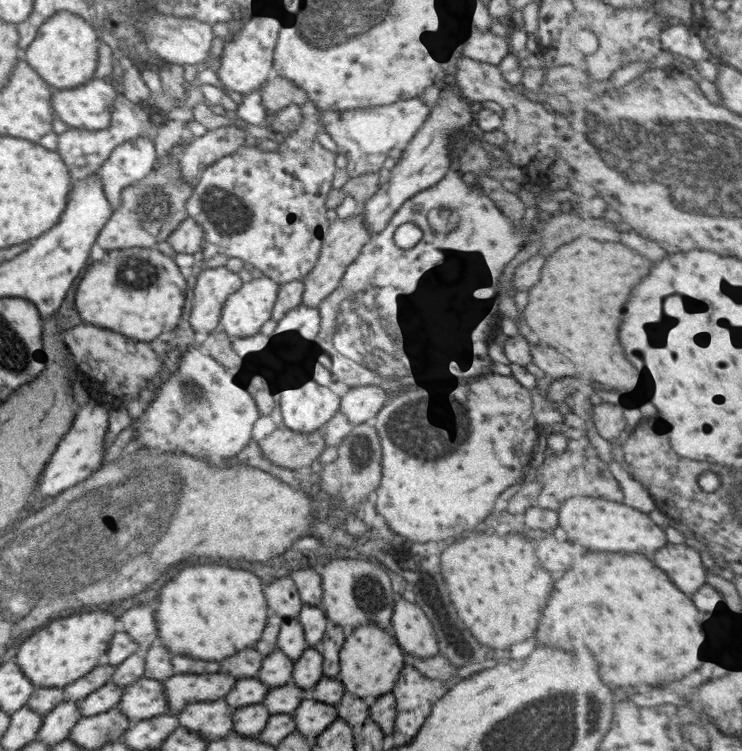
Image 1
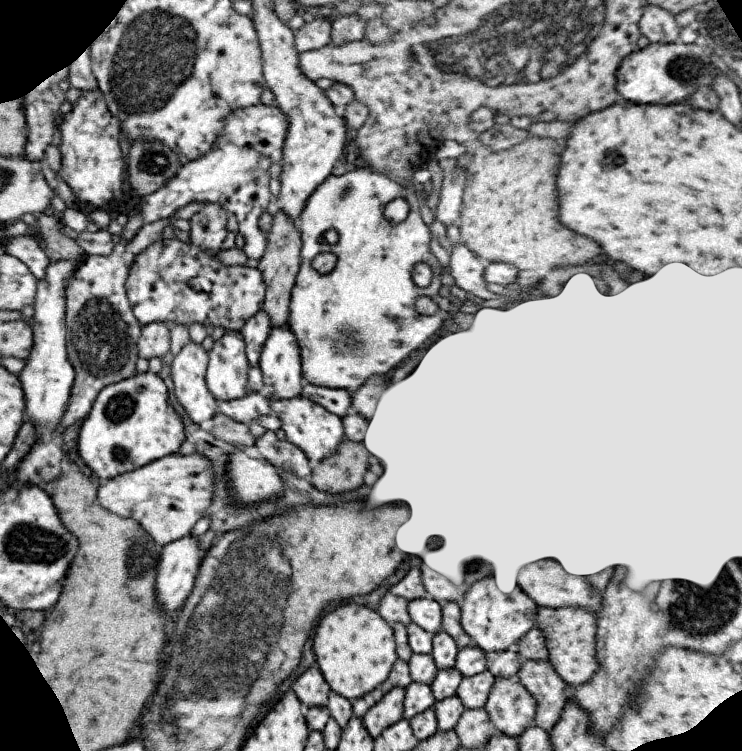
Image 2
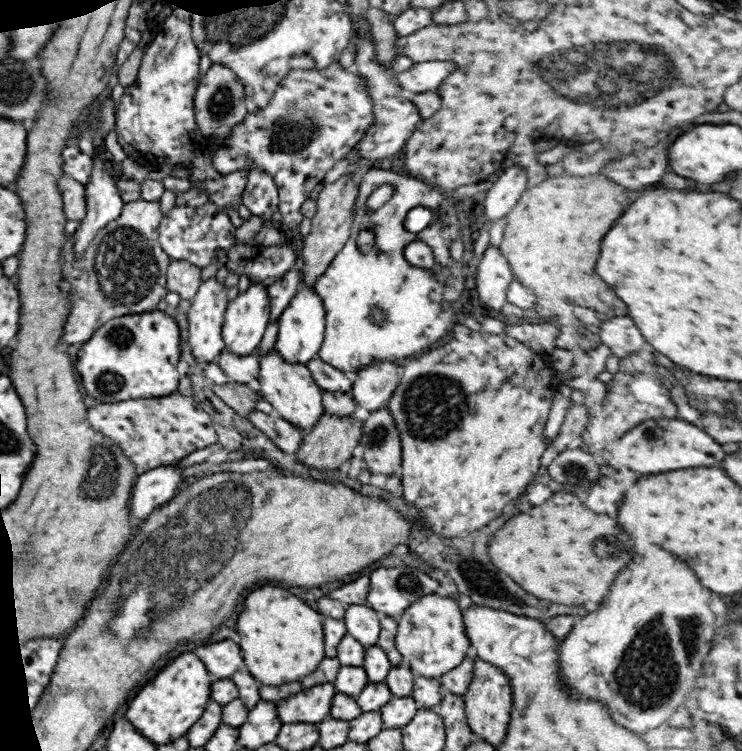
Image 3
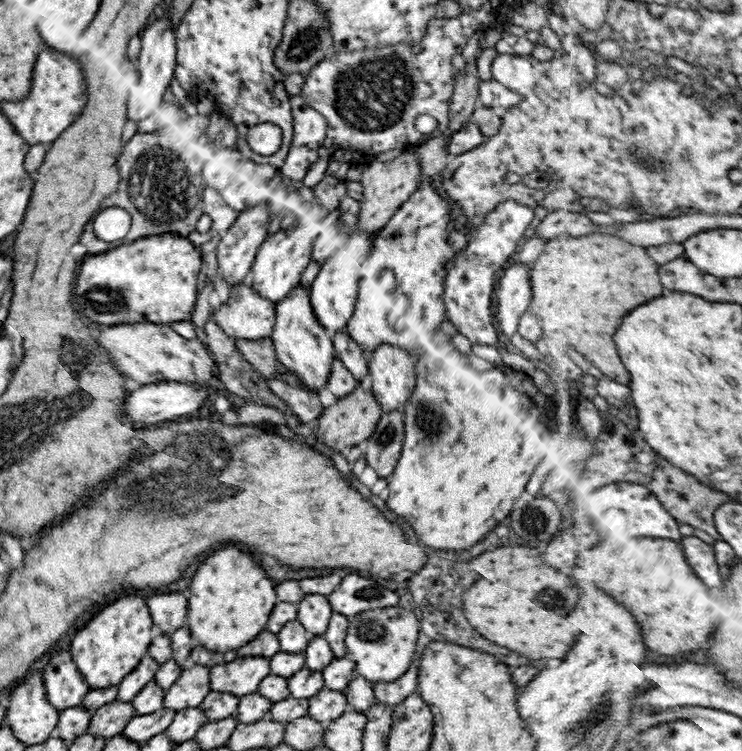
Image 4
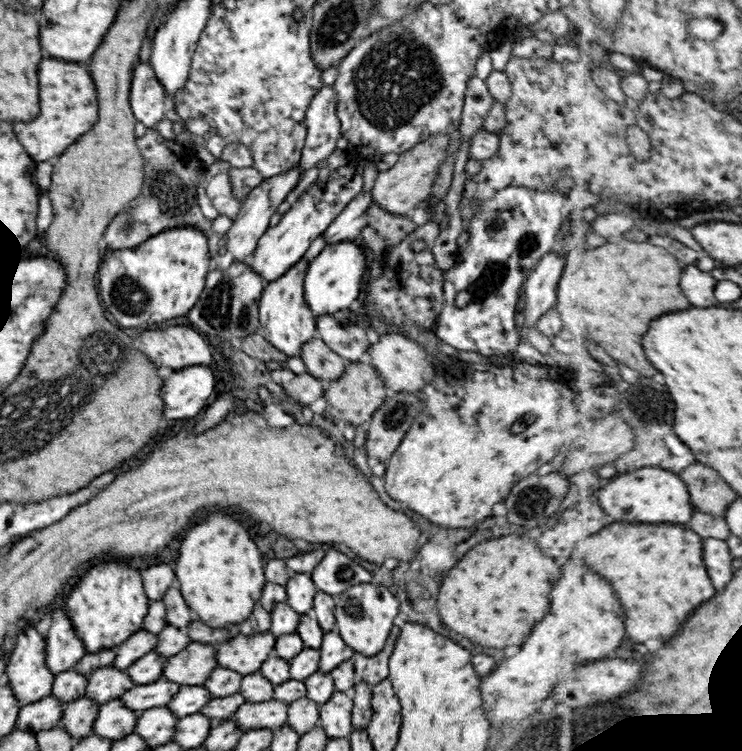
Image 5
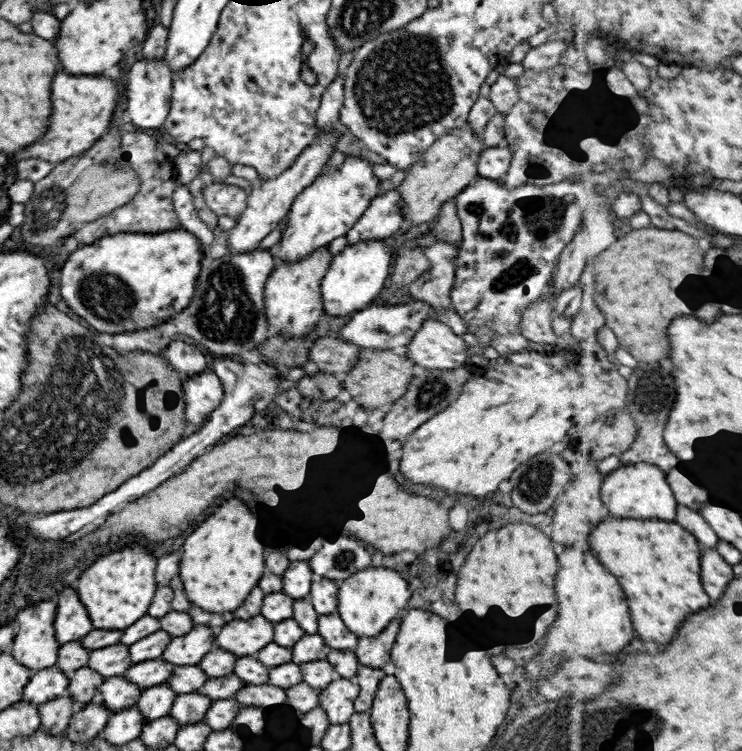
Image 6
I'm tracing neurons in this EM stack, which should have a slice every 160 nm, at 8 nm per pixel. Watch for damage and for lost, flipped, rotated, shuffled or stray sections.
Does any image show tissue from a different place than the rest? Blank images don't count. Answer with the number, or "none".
none

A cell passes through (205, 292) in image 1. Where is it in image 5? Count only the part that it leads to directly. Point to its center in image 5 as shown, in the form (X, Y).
(253, 219)

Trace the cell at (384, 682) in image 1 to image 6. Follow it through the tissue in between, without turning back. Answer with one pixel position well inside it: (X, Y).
(368, 601)

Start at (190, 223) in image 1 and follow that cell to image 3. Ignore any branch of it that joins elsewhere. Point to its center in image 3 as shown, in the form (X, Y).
(183, 279)

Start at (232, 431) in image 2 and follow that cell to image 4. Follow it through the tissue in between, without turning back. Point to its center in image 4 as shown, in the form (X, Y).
(260, 355)

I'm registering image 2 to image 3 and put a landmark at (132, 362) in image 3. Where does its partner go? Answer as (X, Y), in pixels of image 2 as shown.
(135, 424)

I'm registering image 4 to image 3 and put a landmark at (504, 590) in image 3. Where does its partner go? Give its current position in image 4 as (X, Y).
(464, 632)

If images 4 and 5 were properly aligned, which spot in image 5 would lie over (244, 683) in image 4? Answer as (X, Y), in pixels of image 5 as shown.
(243, 670)

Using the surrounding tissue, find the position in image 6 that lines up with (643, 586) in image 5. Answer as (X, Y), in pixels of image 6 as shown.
(640, 593)

